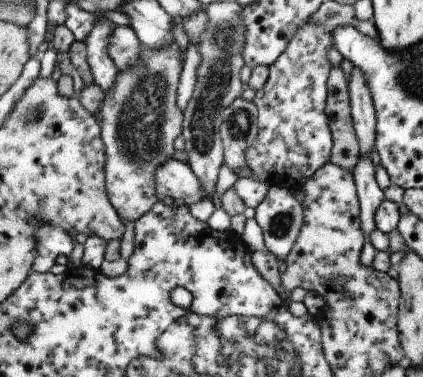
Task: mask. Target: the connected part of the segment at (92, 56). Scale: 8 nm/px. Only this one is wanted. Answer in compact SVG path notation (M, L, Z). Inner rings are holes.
M108 18L99 19L87 41L87 61L93 81L98 83L106 94L114 87L119 72L116 62L108 54L109 37L114 26L116 25Z

